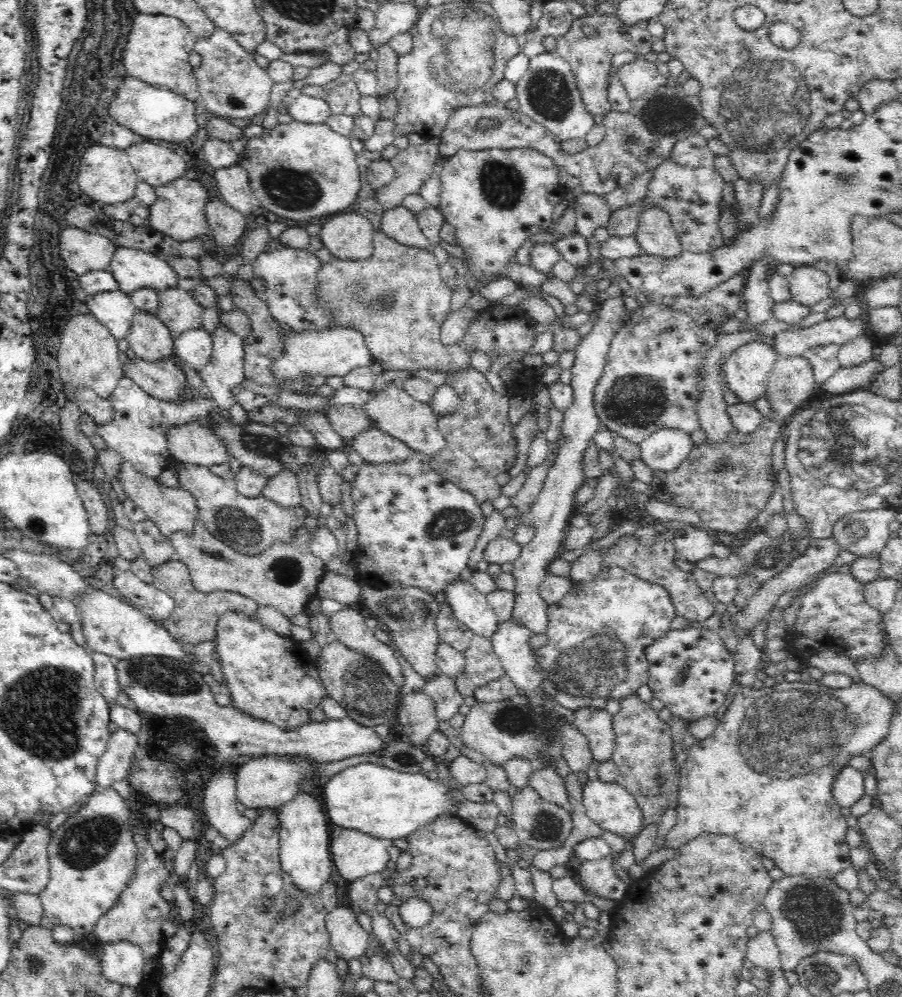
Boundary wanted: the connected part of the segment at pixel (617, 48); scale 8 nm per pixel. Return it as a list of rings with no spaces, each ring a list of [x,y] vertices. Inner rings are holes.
[[[617,14],[582,15],[573,20],[569,31],[557,38],[555,53],[568,62],[581,94],[582,102],[592,116],[606,115],[610,108],[608,100],[608,79],[612,58],[622,52],[631,52],[638,57],[652,53],[653,36],[648,30],[648,21],[641,21],[634,26],[628,26],[618,18]],[[585,23],[594,24],[596,36],[587,36],[582,31]]]

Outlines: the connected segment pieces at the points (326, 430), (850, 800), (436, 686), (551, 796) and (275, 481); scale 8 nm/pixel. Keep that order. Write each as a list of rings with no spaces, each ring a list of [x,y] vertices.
[[[298,410],[299,423],[304,425],[306,430],[315,437],[318,448],[323,453],[333,453],[335,457],[335,451],[338,451],[339,448],[345,445],[343,437],[334,431],[332,424],[329,422],[329,418],[324,414],[313,414],[305,410]]]
[[[846,765],[834,779],[832,794],[840,806],[851,807],[865,794],[865,773]]]
[[[438,673],[432,679],[426,680],[422,689],[434,701],[438,720],[448,722],[454,714],[458,714],[458,708],[463,704],[463,696],[450,677]]]
[[[538,767],[530,776],[528,786],[534,788],[544,800],[557,804],[566,810],[571,810],[564,777],[558,775],[554,768]]]
[[[290,471],[280,472],[277,476],[269,478],[262,494],[285,507],[301,506],[299,476]]]

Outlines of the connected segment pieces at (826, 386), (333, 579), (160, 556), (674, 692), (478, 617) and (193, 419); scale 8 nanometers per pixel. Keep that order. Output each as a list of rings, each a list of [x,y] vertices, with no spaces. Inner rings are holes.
[[[878,356],[862,363],[861,365],[840,368],[834,376],[831,376],[826,382],[817,384],[817,390],[825,392],[827,395],[842,395],[856,391],[856,389],[865,388],[872,378],[884,370],[884,365],[878,360]]]
[[[326,570],[317,586],[317,597],[331,598],[348,605],[360,601],[360,588],[361,582],[356,579]]]
[[[150,519],[137,522],[133,526],[135,534],[147,563],[154,568],[174,559],[175,549],[169,538],[162,536],[159,528]]]
[[[694,625],[682,630],[670,629],[666,636],[646,649],[649,662],[648,686],[654,698],[662,700],[671,716],[689,723],[713,715],[724,706],[726,696],[737,678],[733,654],[726,649],[717,630]]]
[[[452,582],[446,588],[446,602],[456,618],[463,622],[473,634],[492,638],[498,630],[498,615],[490,608],[486,595],[480,593],[469,582]]]
[[[126,376],[119,380],[114,390],[115,392],[108,399],[112,404],[114,417],[109,424],[97,426],[98,440],[105,441],[107,449],[119,452],[123,460],[130,462],[138,472],[154,479],[170,467],[173,461],[168,437],[173,427],[198,423],[213,430],[217,423],[224,423],[225,420],[238,426],[250,422],[248,412],[238,402],[225,415],[218,411],[217,405],[208,396],[200,396],[188,402],[157,400]]]

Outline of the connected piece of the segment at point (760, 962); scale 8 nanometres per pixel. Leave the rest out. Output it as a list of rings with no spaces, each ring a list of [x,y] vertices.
[[[760,931],[755,938],[749,940],[746,961],[748,965],[766,971],[781,968],[781,955],[771,931]]]

